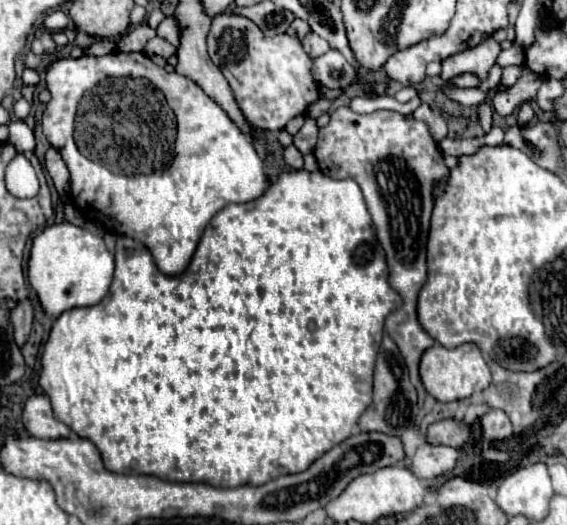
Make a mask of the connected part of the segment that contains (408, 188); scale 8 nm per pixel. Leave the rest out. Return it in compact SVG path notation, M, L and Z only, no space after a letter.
M339 107L331 113L331 121L319 129L317 145L313 149L313 155L317 159L317 165L321 173L333 177L333 179L347 179L351 177L363 191L367 209L373 217L373 225L377 229L377 239L383 245L387 253L387 267L389 267L389 285L401 295L403 307L399 313L391 313L385 321L385 329L389 337L397 343L405 365L409 367L411 383L417 387L419 403L423 403L423 397L427 395L421 379L419 379L419 357L425 349L435 345L435 339L419 325L417 321L417 295L427 279L427 265L425 265L425 247L427 247L427 235L429 235L429 221L433 211L433 187L435 183L447 183L449 169L443 163L441 149L437 141L429 133L429 125L425 121L417 119L405 119L397 111L375 111L371 115L357 115L349 107Z

